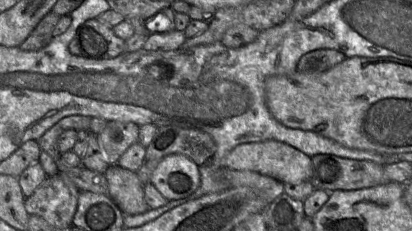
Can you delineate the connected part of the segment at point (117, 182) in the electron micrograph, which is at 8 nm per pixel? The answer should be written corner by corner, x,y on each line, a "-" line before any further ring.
114,164
110,165
104,174
108,182
109,196
124,215
142,214
150,209
145,201
143,184
136,172

